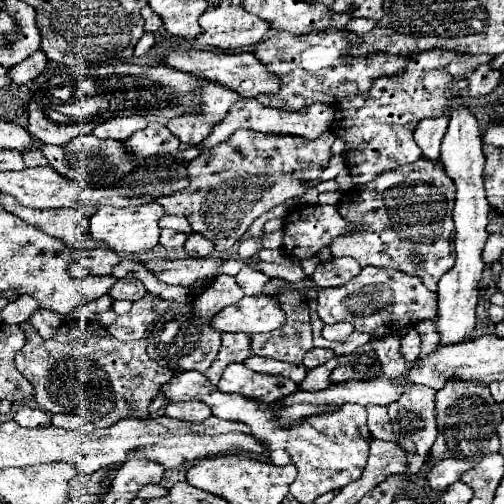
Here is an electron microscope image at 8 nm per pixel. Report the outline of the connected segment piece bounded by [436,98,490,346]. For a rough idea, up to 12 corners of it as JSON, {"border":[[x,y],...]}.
{"border":[[452,98],[440,156],[456,184],[456,264],[438,282],[440,344],[476,326],[488,232],[476,118]]}

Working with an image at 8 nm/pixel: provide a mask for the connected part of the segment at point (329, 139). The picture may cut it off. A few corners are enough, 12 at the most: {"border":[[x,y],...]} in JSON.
{"border":[[330,132],[230,138],[156,202],[216,252],[272,206],[302,198],[330,162]]}

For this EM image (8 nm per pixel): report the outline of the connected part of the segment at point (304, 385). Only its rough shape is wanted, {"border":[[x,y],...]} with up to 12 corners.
{"border":[[338,358],[308,370],[298,384],[306,392],[330,386],[330,374],[338,366]]}

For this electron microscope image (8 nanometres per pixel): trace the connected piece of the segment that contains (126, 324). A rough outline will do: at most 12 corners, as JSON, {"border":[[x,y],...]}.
{"border":[[154,294],[132,302],[108,332],[122,342],[142,338],[170,308]]}

